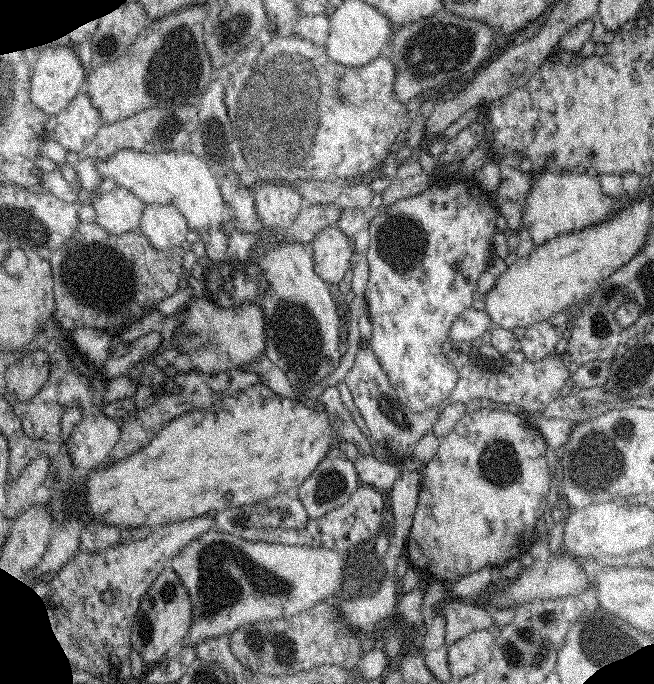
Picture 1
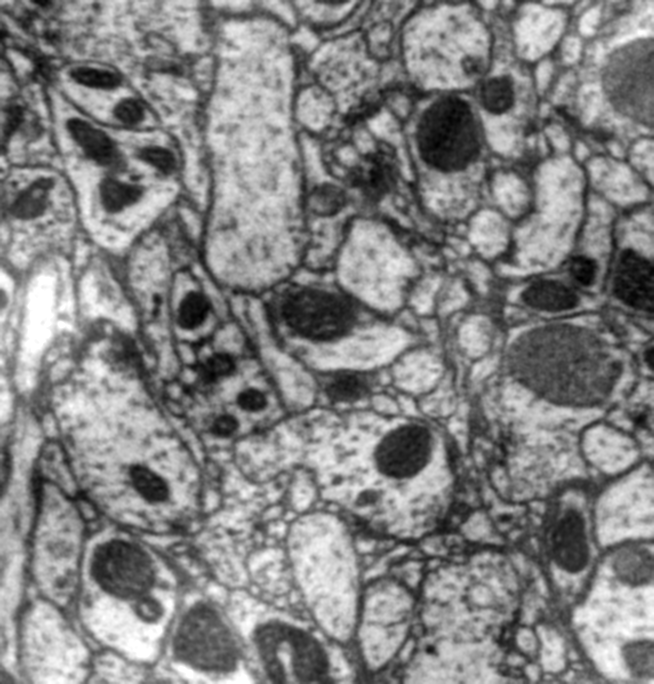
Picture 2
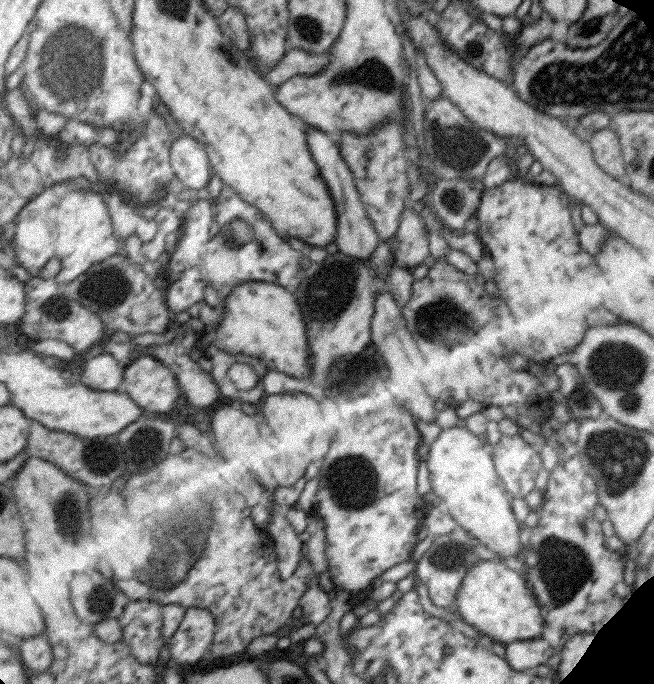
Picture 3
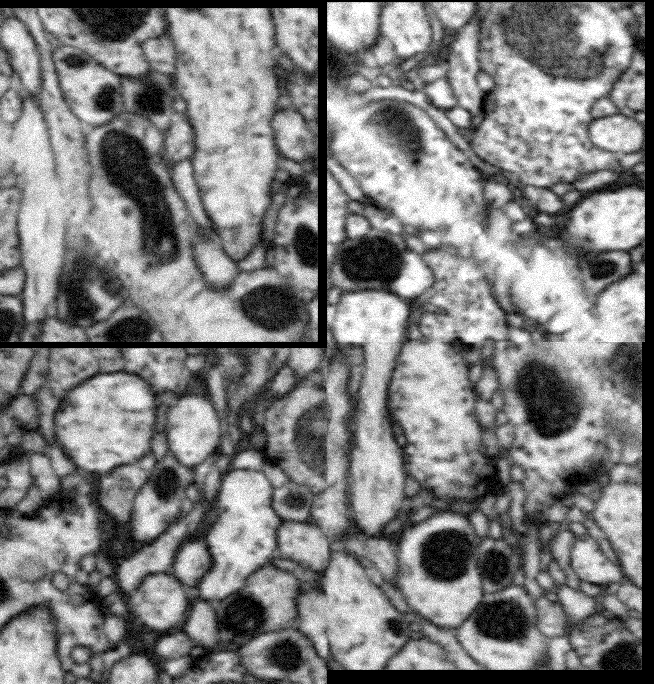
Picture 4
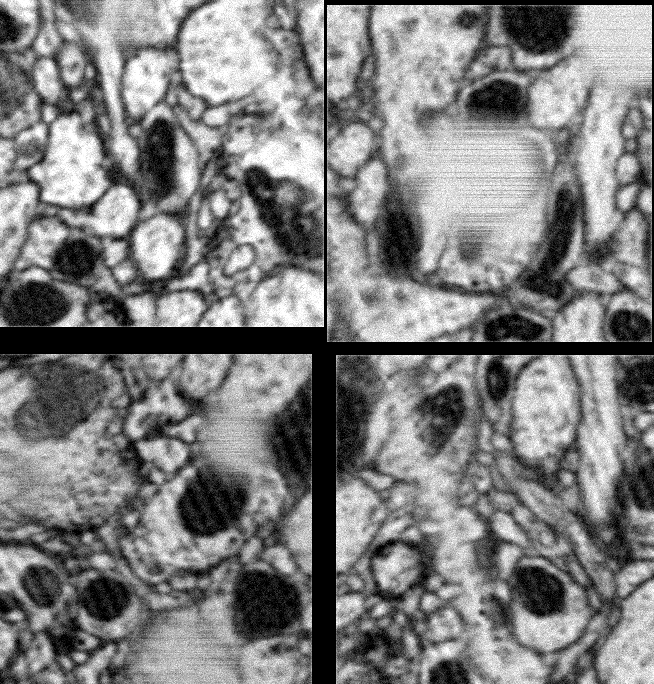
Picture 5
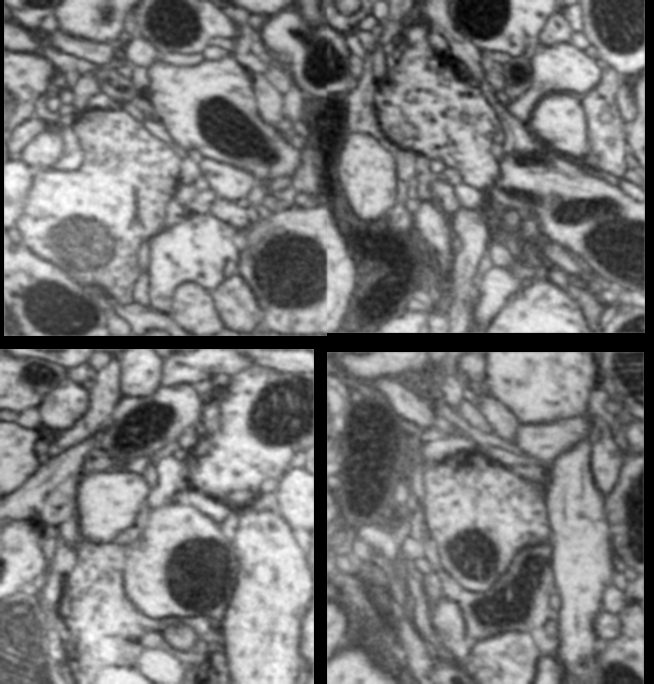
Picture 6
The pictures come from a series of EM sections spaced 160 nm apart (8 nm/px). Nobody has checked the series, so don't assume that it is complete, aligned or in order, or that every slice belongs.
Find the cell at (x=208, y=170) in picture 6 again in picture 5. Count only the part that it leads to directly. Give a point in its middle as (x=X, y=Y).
(x=169, y=455)

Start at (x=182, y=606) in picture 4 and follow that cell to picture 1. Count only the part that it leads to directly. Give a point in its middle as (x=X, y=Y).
(x=163, y=226)

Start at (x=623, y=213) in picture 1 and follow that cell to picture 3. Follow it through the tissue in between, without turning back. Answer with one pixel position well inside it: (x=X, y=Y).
(x=463, y=478)

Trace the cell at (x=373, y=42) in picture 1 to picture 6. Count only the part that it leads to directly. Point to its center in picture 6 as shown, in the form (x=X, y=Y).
(x=45, y=149)

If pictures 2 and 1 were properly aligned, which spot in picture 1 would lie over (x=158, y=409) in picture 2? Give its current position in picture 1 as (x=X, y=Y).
(x=424, y=486)

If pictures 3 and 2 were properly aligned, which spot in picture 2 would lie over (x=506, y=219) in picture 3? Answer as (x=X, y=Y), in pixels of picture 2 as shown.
(x=113, y=368)

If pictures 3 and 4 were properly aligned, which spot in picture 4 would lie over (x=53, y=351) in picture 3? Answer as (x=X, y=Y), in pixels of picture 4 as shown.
(x=199, y=494)

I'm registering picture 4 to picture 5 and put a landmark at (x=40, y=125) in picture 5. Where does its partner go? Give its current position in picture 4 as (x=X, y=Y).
(x=290, y=483)

